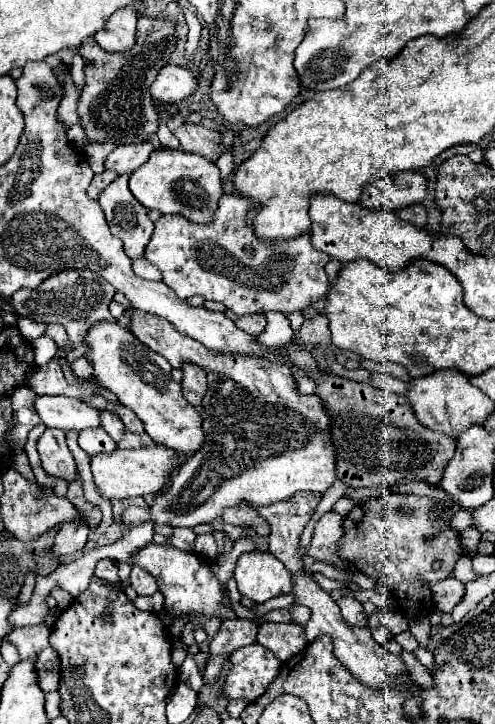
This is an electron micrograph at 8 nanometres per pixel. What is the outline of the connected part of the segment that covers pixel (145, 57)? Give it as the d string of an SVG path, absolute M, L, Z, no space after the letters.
M139 18L139 42L123 54L105 52L95 42L83 42L79 52L85 60L85 86L81 88L77 112L89 142L141 144L159 128L159 110L149 94L155 74L169 62L177 48L177 22L169 18Z

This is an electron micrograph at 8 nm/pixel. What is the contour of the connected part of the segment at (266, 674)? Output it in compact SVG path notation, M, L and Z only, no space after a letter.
M249 644L235 650L229 656L229 672L221 684L221 696L231 700L253 702L268 687L270 680L276 678L281 668L279 659L261 644Z

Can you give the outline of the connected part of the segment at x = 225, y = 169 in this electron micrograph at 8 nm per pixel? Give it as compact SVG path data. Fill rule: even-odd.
M225 152L223 156L219 156L219 160L217 160L215 164L217 164L217 168L221 170L221 176L223 176L223 178L227 178L227 176L233 172L233 168L235 168L235 162L233 162L231 152Z

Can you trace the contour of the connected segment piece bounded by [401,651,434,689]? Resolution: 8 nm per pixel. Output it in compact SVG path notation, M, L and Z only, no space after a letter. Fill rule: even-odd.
M403 651L401 653L401 658L409 672L411 672L410 676L413 682L417 682L422 689L424 689L424 686L427 686L425 689L430 689L434 686L430 672L413 654Z

